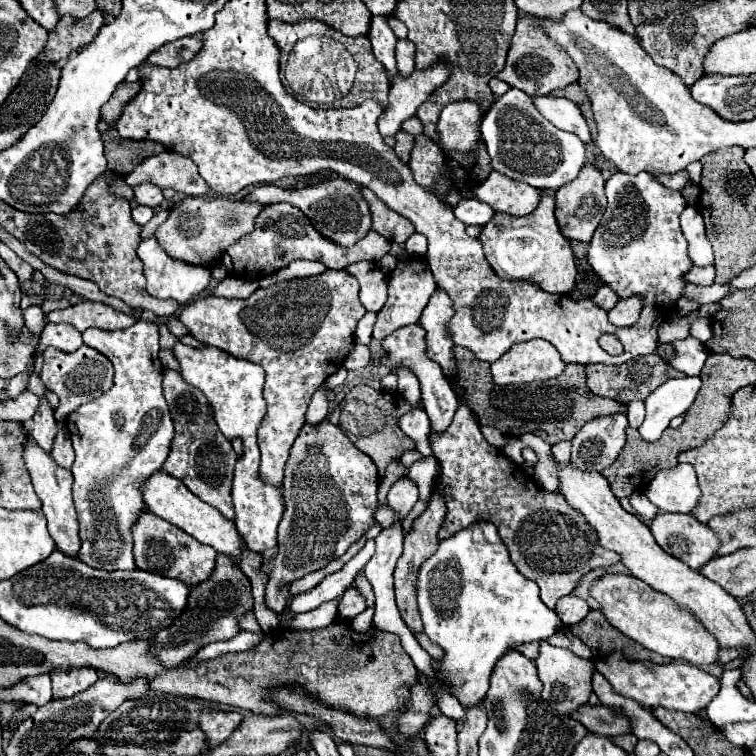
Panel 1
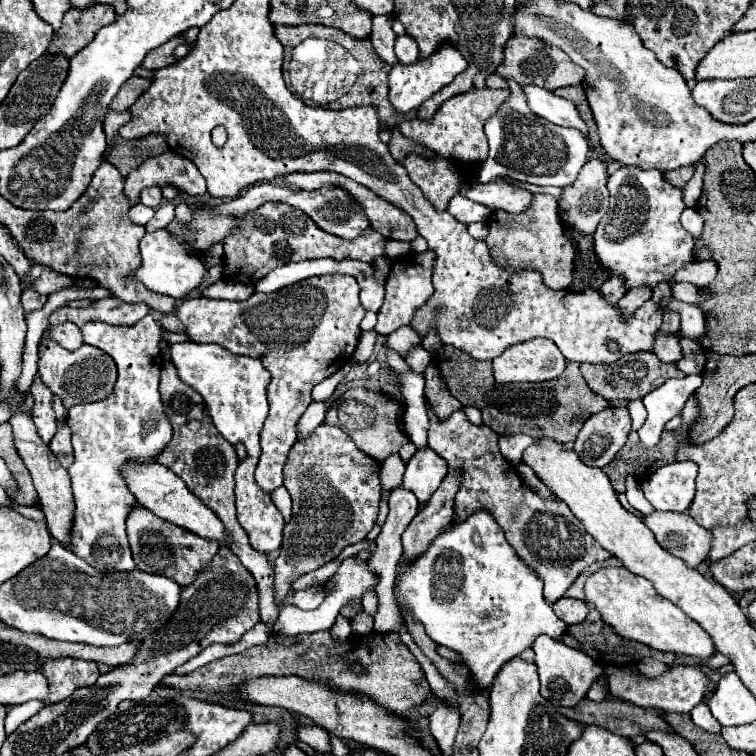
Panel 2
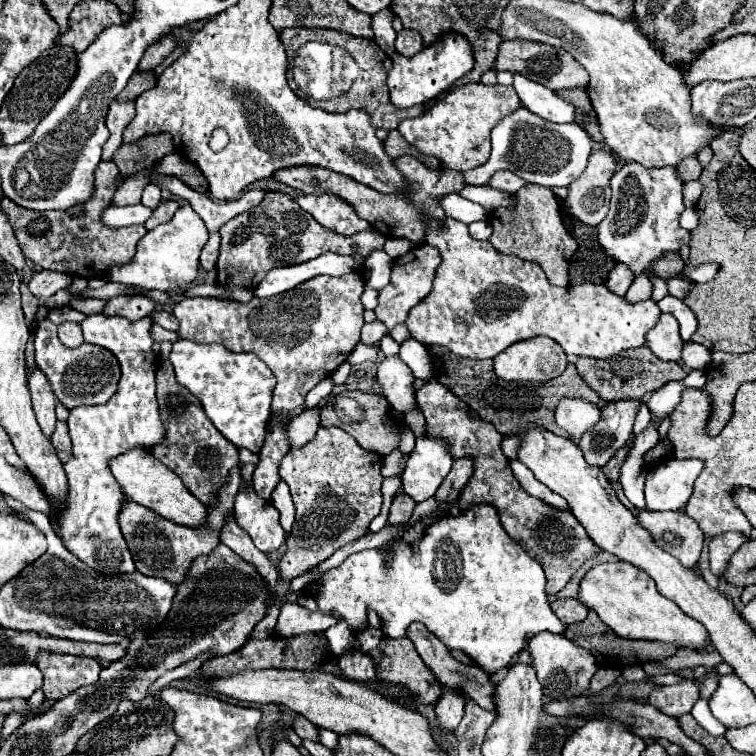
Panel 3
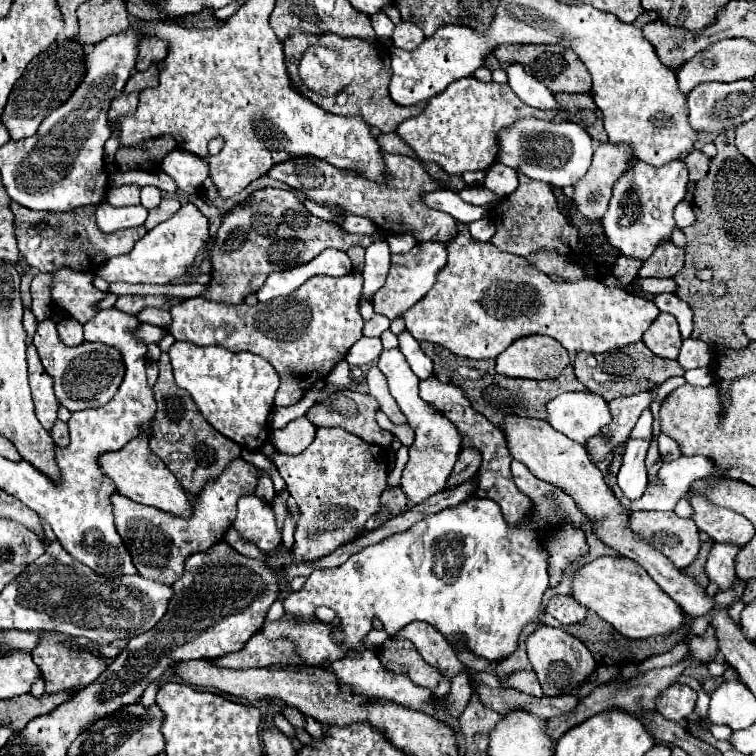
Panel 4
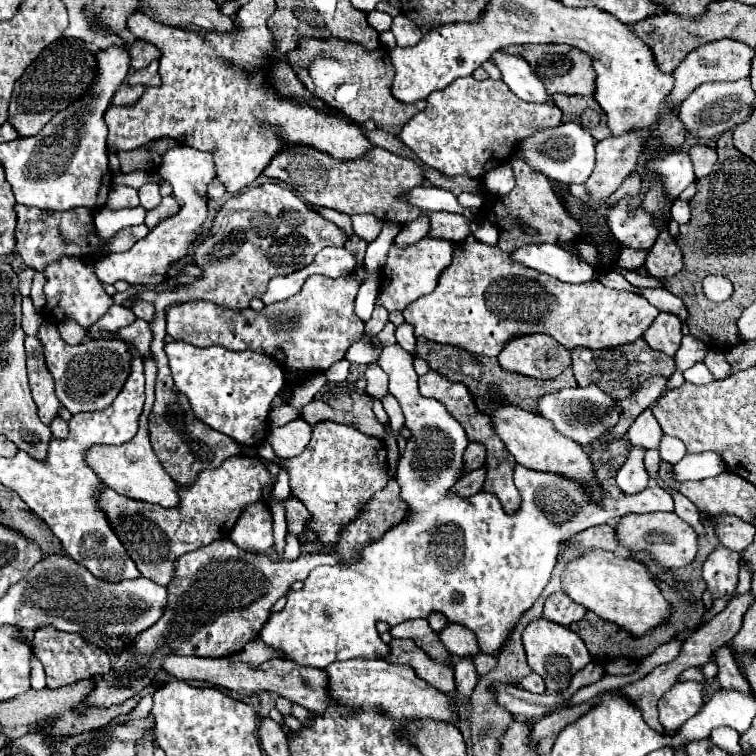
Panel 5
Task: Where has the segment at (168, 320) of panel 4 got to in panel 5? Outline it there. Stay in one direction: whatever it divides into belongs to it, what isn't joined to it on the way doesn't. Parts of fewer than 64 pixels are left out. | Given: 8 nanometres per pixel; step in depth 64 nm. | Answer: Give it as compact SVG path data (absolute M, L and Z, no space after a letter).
M134 302L132 312L136 314L136 318L142 318L146 322L152 322L154 314L156 314L156 310L154 310L154 306L150 302Z

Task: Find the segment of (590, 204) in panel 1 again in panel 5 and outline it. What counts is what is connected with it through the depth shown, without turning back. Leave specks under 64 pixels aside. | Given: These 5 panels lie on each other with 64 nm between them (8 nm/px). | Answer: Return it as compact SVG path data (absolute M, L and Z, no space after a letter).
M626 134L620 138L606 138L596 144L596 168L584 182L586 194L592 202L608 198L628 174L632 174L640 156L640 134Z

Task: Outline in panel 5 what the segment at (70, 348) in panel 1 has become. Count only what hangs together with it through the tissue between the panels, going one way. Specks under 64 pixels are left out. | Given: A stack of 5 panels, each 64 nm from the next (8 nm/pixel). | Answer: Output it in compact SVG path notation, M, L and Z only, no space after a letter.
M64 320L58 324L58 332L68 344L80 344L86 338L86 330L76 320Z

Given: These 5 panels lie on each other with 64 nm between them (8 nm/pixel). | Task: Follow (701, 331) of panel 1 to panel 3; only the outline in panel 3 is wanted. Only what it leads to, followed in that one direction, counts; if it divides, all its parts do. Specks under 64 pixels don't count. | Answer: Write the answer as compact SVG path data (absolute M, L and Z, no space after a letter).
M666 296L664 300L658 302L658 306L660 306L662 312L670 312L670 314L676 316L676 320L680 322L680 336L682 336L684 342L688 342L698 328L696 314L682 300L678 300L674 296Z

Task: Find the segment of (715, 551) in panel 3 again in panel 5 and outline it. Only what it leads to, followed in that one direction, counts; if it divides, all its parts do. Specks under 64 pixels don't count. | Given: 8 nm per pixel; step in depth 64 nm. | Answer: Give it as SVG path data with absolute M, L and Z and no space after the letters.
M718 546L708 560L704 562L704 580L712 598L720 598L724 594L732 594L738 584L738 570L740 570L740 552L728 550Z

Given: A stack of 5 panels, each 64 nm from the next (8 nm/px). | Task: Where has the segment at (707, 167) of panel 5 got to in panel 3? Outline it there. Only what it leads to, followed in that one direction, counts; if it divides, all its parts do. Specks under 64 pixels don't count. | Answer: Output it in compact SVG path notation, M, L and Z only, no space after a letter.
M686 158L684 162L680 162L680 166L676 166L676 172L678 172L678 178L682 182L690 182L690 180L700 178L702 168L700 168L698 158Z

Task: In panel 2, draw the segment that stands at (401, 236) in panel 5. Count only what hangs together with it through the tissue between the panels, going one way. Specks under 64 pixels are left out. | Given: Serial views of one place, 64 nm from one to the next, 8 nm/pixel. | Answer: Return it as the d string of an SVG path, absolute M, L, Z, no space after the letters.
M388 240L386 242L386 256L390 256L392 260L402 258L408 252L410 252L410 244L408 242L400 242L400 240Z

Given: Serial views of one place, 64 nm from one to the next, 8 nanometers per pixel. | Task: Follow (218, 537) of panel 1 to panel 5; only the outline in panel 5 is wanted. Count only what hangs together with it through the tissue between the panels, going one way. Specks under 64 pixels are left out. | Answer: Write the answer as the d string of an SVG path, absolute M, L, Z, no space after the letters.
M153 360L144 361L144 374L145 374L145 404L143 412L140 416L140 428L138 434L122 446L94 446L88 450L86 454L86 462L88 466L92 466L92 470L96 470L96 474L100 476L100 480L128 496L134 500L142 500L142 502L150 502L150 504L158 504L164 508L176 508L180 504L180 496L178 496L178 486L176 482L168 476L168 472L162 468L158 456L154 454L150 440L148 440L148 417L152 411L155 401L155 381L157 376L157 367Z

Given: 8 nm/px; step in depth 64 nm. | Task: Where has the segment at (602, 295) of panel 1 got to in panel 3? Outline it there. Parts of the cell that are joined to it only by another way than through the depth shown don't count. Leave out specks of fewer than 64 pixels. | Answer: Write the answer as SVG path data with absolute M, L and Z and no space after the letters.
M614 266L614 270L610 272L610 278L606 282L606 288L618 296L624 296L628 286L632 284L632 274L628 274L628 270L624 270L624 266Z

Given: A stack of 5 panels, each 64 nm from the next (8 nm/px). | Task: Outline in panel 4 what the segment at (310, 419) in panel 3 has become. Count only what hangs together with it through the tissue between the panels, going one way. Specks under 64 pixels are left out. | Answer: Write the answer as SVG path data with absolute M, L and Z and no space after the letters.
M300 416L292 420L286 428L274 430L270 442L282 454L300 454L314 440L314 434L316 426L306 416Z

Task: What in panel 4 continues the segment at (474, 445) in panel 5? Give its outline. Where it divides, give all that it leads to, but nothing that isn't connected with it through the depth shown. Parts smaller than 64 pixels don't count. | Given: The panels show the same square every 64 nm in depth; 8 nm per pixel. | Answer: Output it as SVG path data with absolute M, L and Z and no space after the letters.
M462 450L454 464L452 474L446 480L444 490L452 490L454 486L460 486L460 484L468 482L470 478L474 478L478 466L480 466L480 454L476 454L476 450Z

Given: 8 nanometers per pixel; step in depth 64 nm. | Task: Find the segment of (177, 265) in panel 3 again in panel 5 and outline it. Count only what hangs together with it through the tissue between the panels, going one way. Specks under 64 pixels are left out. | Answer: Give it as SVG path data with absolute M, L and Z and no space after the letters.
M176 146L162 156L160 176L168 180L174 188L174 196L178 200L186 200L180 212L172 218L166 218L156 228L148 232L146 238L138 240L128 252L108 254L96 262L96 276L104 284L114 284L116 280L126 280L128 284L150 284L164 282L168 278L168 270L174 262L188 256L190 246L202 234L202 224L206 220L206 188L216 178L216 168L210 152L198 152L188 146Z

